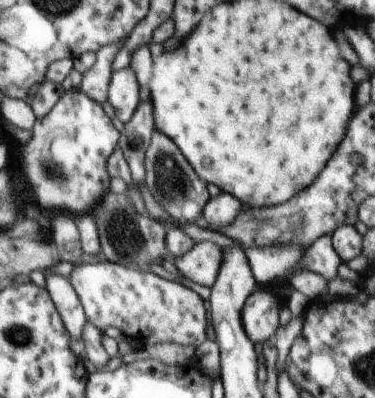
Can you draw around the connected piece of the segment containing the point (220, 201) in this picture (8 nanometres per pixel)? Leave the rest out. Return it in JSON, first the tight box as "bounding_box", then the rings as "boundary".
{"bounding_box":[201,194,242,231],"boundary":[[[230,194],[212,197],[202,213],[201,224],[205,223],[211,230],[218,231],[218,228],[224,228],[236,220],[240,206],[242,204]]]}

